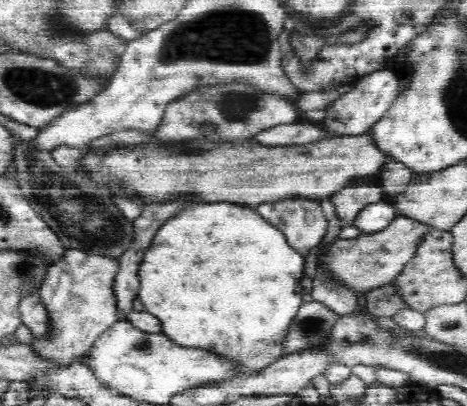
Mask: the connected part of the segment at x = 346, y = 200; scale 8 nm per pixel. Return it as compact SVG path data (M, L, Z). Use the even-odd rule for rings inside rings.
M365 183L345 187L329 198L335 206L337 217L342 221L342 227L353 225L353 221L367 206L386 200L381 185L366 185Z

